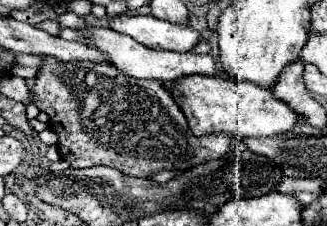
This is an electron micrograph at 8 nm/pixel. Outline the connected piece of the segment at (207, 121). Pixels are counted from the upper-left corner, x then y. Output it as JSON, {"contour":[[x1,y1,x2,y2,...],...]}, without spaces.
{"contour":[[187,75,183,79,174,80,173,83,171,95,185,113,188,125,197,137,211,133,273,137,293,129,295,123,301,121,301,117,289,105,275,99,269,89,261,89,253,83,205,75]]}

